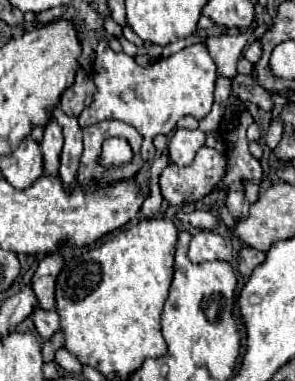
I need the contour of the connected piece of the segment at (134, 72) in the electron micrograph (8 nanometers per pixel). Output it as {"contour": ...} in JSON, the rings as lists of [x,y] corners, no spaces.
{"contour":[[[101,41],[97,49],[99,51],[95,51],[93,61],[93,81],[97,89],[91,105],[85,107],[83,113],[77,117],[81,129],[109,119],[125,121],[133,125],[143,137],[141,147],[143,161],[153,161],[155,135],[159,133],[169,135],[183,115],[205,119],[211,113],[217,67],[205,45],[185,47],[183,51],[167,59],[161,59],[149,67],[139,67],[133,57],[111,51],[107,41]]]}

